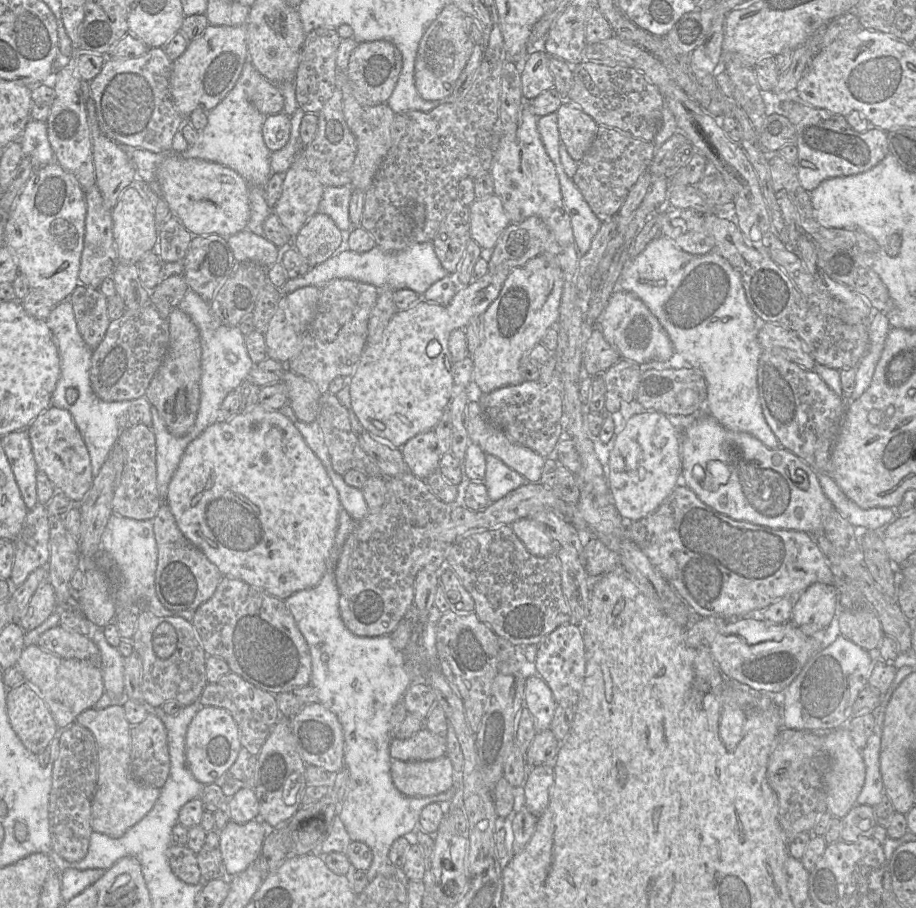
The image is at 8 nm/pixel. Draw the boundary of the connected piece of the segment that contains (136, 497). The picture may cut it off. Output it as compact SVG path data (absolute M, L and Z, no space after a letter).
M140 423L121 430L116 443L124 450L125 464L112 499L112 513L134 520L153 519L162 505L157 487L155 434Z

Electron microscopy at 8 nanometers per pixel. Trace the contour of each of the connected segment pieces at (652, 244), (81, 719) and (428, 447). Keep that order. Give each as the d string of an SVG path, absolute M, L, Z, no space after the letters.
M658 235L647 244L639 255L625 264L618 280L618 289L634 294L644 302L650 312L658 319L661 326L669 336L673 344L675 354L682 356L693 369L696 369L702 374L707 384L707 400L705 409L712 417L714 417L724 428L728 430L750 434L770 449L780 448L781 445L778 439L764 418L759 400L758 365L763 349L758 341L759 328L757 327L756 323L757 316L747 301L741 275L738 270L736 270L715 250L705 255L693 255L683 251L671 239Z
M111 705L102 710L89 708L76 717L76 723L90 730L97 743L98 771L91 803L92 830L119 838L152 809L160 789L139 784L130 772L132 726L125 717L123 706Z
M434 430L424 431L409 439L401 451L407 470L422 480L439 468L441 455Z

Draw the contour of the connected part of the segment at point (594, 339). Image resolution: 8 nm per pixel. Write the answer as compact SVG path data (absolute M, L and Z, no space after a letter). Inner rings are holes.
M598 327L591 328L584 344L584 374L593 376L597 373L604 373L620 359L619 353L606 341L601 330Z

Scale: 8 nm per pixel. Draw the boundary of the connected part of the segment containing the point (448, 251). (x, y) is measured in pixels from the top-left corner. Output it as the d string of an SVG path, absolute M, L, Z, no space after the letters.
M456 200L432 240L448 274L455 274L471 240L470 207Z

